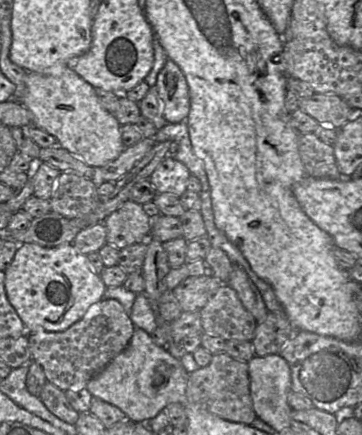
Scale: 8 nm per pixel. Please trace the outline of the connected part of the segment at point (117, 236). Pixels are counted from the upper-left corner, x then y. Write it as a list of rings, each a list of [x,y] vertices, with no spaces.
[[[131,200],[124,201],[104,219],[103,224],[106,228],[106,243],[117,249],[144,242],[150,234],[149,216],[141,204]]]

